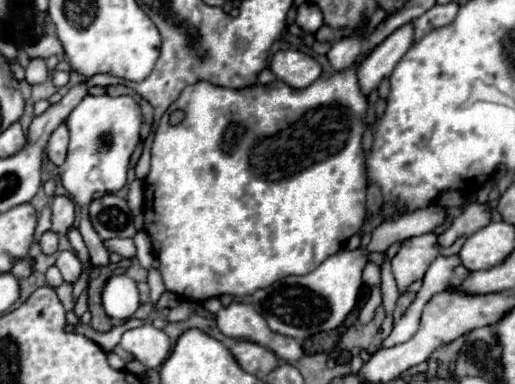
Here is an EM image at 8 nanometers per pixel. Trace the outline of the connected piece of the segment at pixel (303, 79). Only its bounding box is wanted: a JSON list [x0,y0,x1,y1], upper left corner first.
[270,49,322,88]

